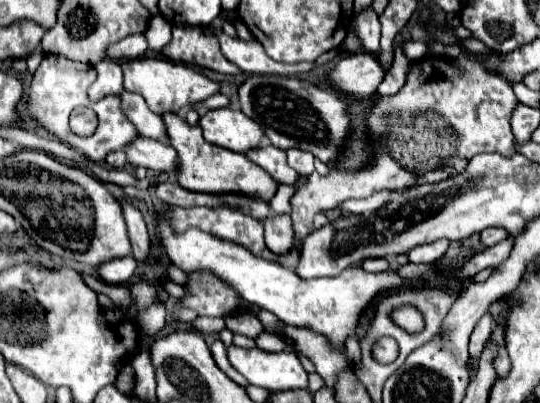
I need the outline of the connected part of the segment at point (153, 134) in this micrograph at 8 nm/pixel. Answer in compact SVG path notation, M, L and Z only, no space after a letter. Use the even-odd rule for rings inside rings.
M123 90L123 92L119 92L119 98L123 104L123 114L127 116L127 120L131 120L131 124L135 124L135 128L141 136L149 136L149 138L167 142L167 132L165 132L161 116L153 114L147 108L143 96Z

